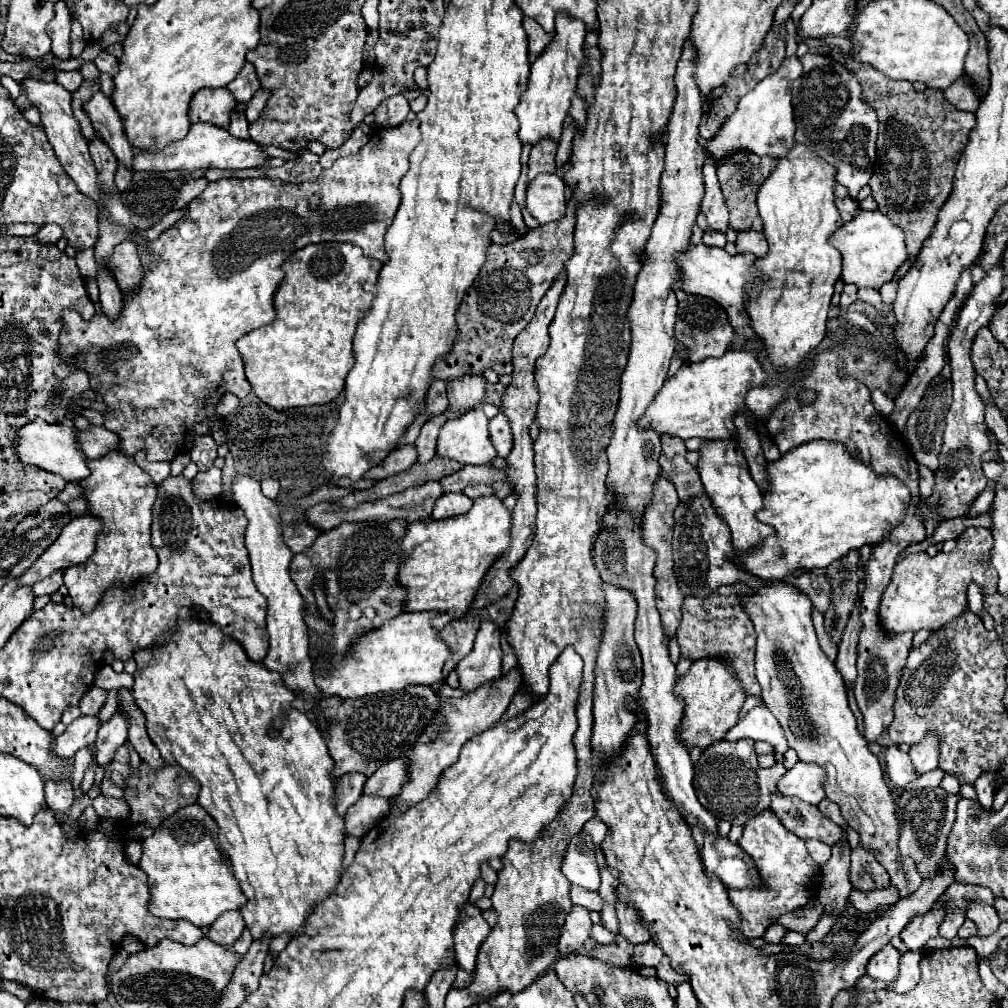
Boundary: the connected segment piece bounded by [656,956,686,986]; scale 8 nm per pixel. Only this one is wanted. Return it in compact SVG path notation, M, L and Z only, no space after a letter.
M668 956L662 958L662 962L656 966L656 972L658 972L658 978L660 978L660 980L664 980L664 982L668 982L668 984L672 984L672 986L678 986L680 982L686 980L684 974L676 972L676 970L670 966L670 958L668 958Z

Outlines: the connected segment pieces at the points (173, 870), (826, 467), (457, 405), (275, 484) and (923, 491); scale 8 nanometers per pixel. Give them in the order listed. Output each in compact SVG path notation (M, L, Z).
M192 804L170 818L142 842L140 868L148 874L150 912L158 918L186 918L196 926L210 926L220 914L240 910L248 900L230 868L228 858L216 844L218 826L200 806Z
M812 440L782 454L780 460L770 462L770 492L764 492L764 510L756 518L770 524L776 534L768 536L762 548L748 554L734 554L736 564L742 564L750 574L764 580L780 580L792 574L796 568L812 570L826 568L830 562L842 558L850 550L858 550L864 544L882 542L892 528L904 518L910 504L908 486L890 474L876 474L868 462L854 456L844 444L830 440Z
M462 376L454 382L448 382L448 398L450 398L450 410L460 412L464 408L474 408L482 402L486 392L486 378L484 376Z
M266 478L260 482L262 493L275 500L280 492L280 482L274 478Z
M924 465L919 466L921 475L919 482L920 495L923 499L927 499L931 495L935 484L934 473L932 472L932 470L928 470L928 467Z

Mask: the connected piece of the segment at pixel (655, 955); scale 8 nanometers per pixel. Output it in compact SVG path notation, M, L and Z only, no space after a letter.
M652 940L634 946L634 962L638 966L656 966L662 958L660 954L662 954L662 950Z

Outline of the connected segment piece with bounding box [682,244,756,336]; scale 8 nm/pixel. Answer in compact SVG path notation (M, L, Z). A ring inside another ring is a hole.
M690 244L690 252L686 252L686 256L682 256L682 268L684 268L682 290L720 302L726 308L726 312L730 312L730 324L734 324L734 330L738 334L756 336L750 326L750 316L746 310L746 298L748 298L746 282L751 278L750 268L752 266L754 266L754 254L752 253L730 256L722 248L710 248L704 244L698 244L698 246Z

